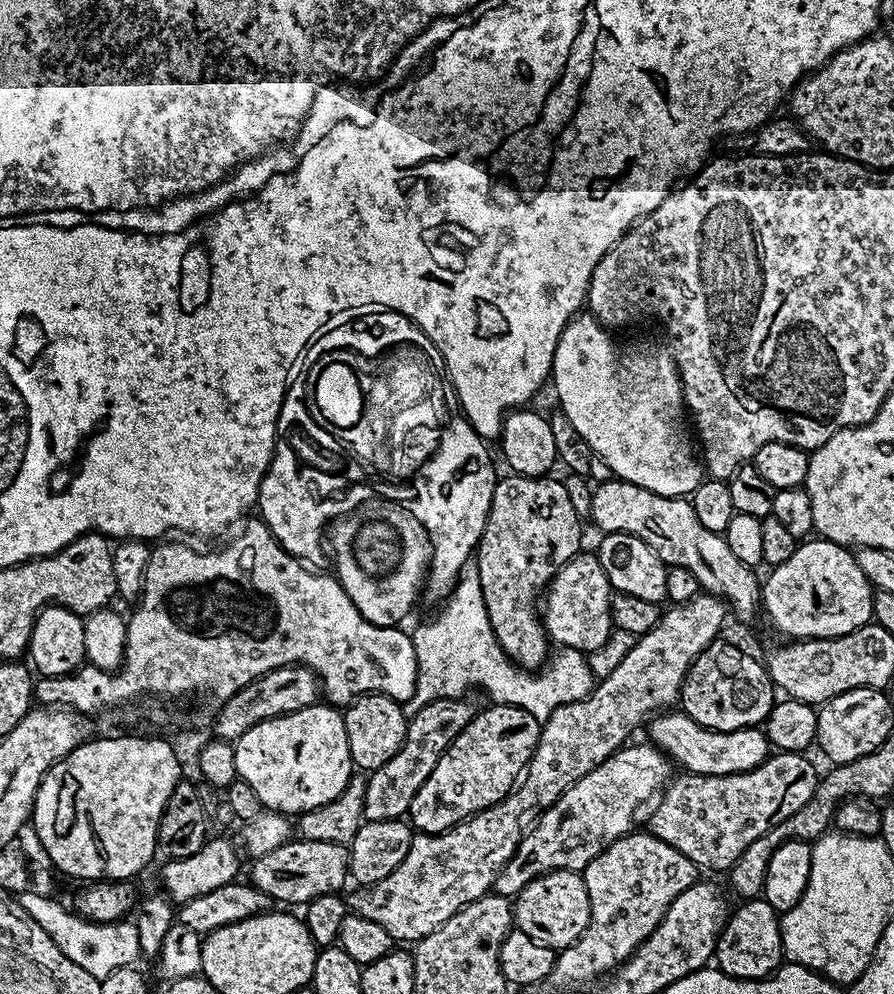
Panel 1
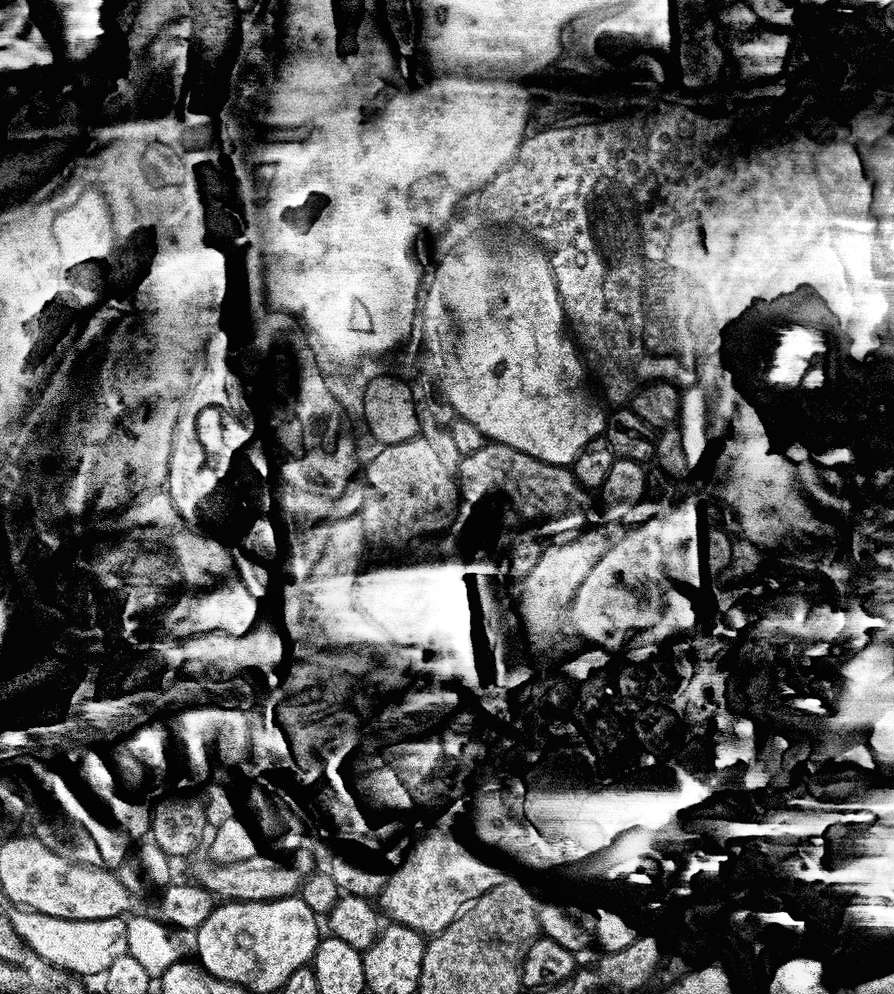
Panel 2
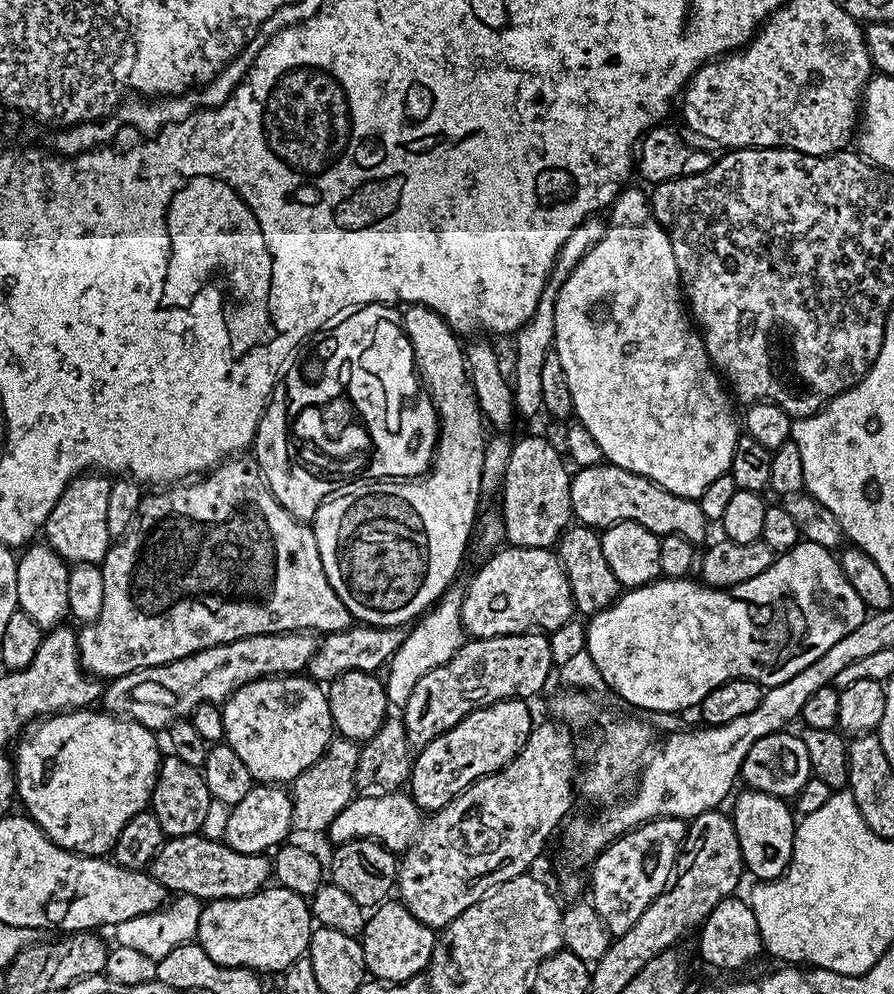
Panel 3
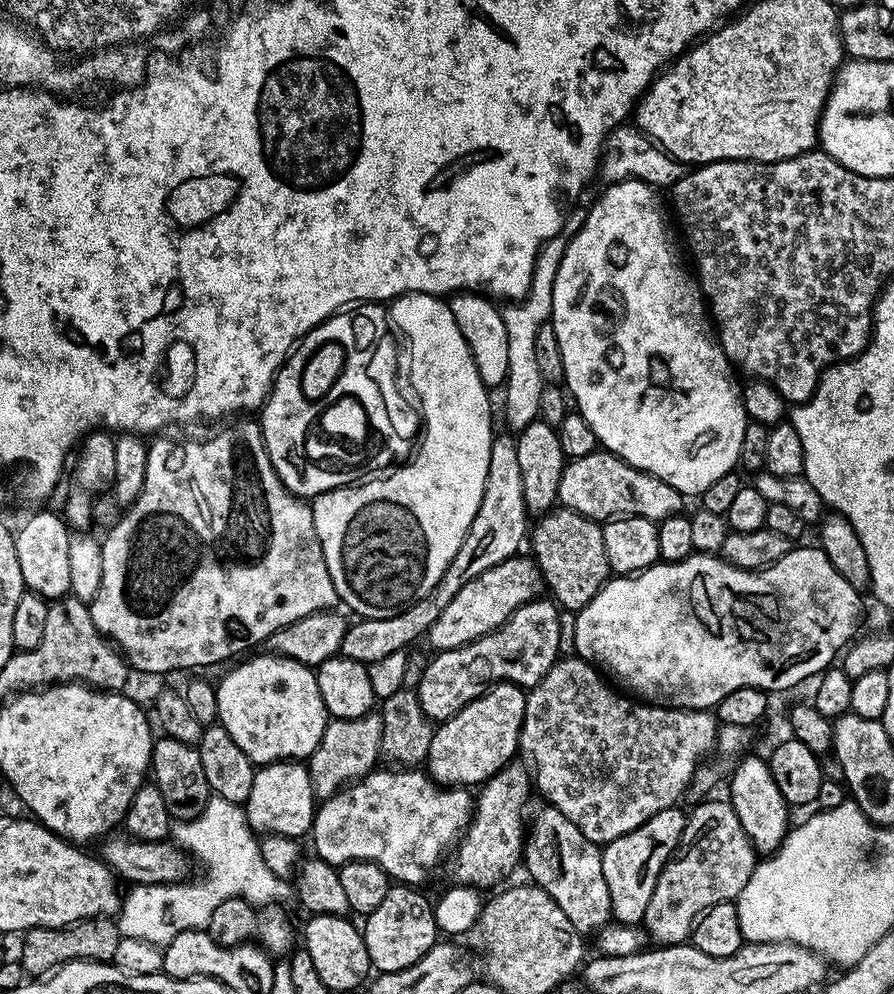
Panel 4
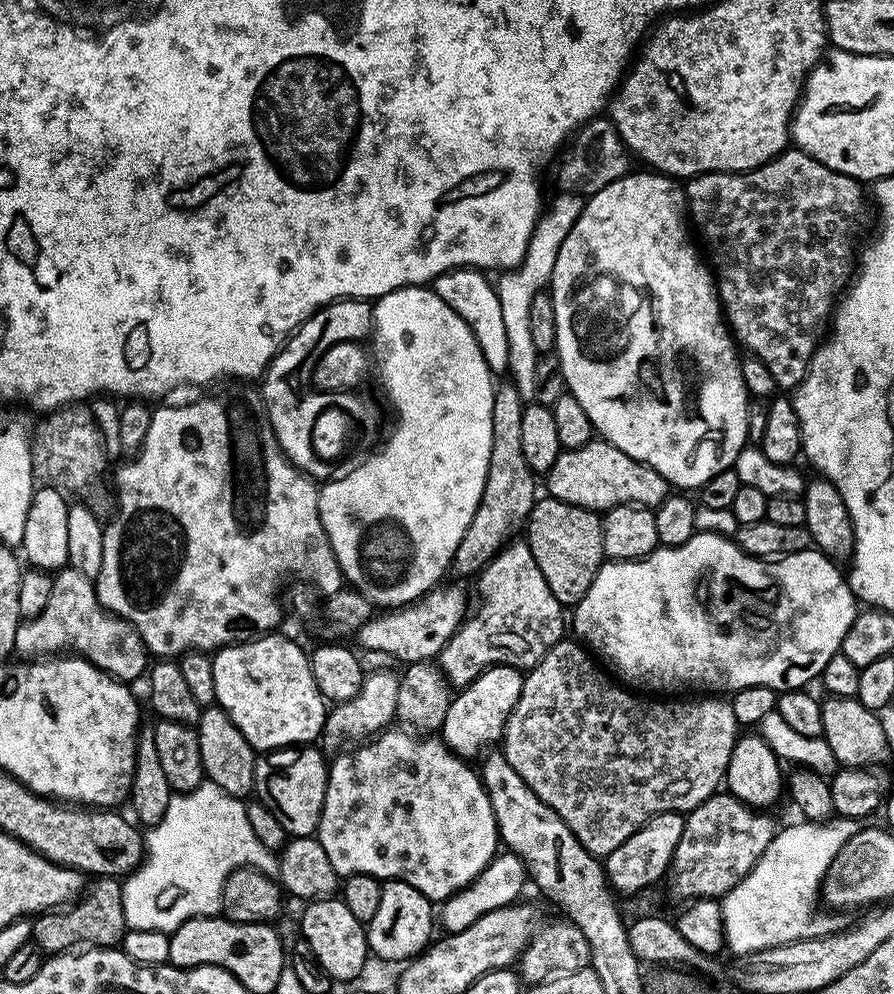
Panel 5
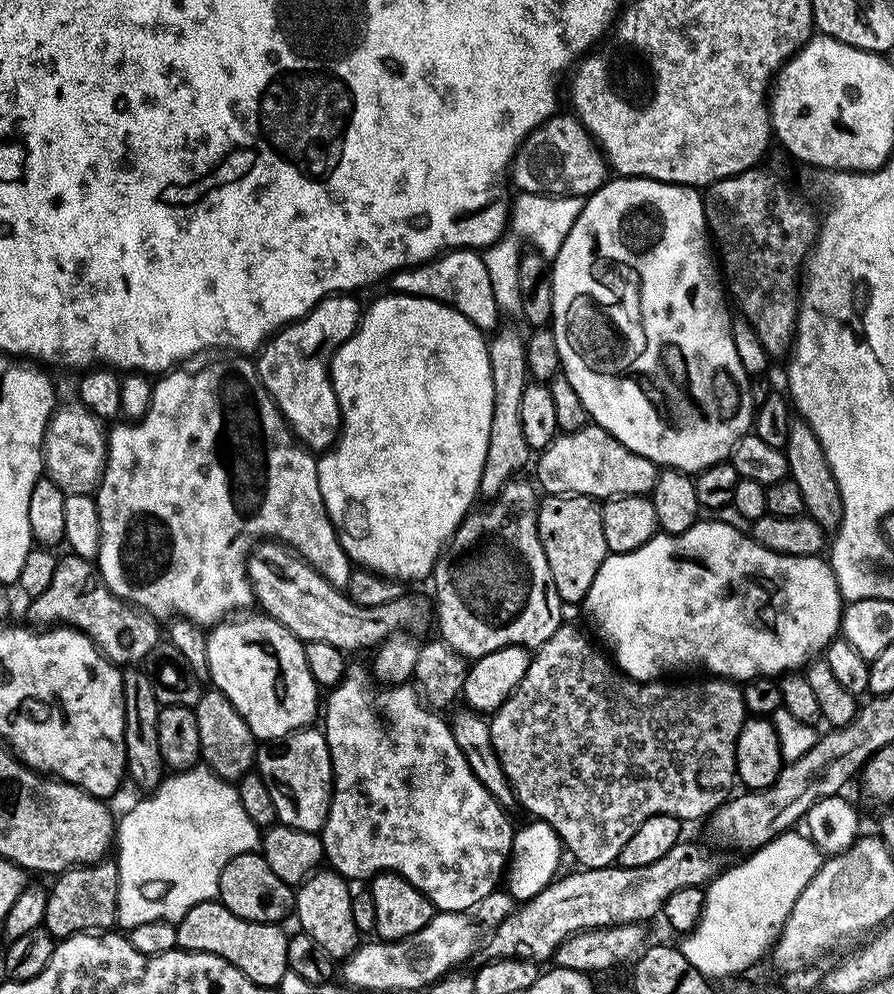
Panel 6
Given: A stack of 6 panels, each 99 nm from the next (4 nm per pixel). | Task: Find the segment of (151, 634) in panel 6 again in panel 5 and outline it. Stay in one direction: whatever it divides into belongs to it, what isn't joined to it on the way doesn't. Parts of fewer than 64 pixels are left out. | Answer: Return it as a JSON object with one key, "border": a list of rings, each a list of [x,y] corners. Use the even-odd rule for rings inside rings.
{"border":[[[65,566],[53,575],[54,587],[50,590],[50,602],[46,602],[46,610],[37,616],[29,616],[21,619],[16,635],[15,651],[21,652],[24,658],[48,658],[53,654],[75,654],[89,660],[94,666],[98,666],[108,675],[121,682],[133,682],[145,675],[150,667],[150,653],[148,647],[142,642],[142,634],[130,626],[128,620],[123,620],[113,612],[105,612],[100,605],[100,599],[96,593],[93,577],[86,576],[77,568]]]}

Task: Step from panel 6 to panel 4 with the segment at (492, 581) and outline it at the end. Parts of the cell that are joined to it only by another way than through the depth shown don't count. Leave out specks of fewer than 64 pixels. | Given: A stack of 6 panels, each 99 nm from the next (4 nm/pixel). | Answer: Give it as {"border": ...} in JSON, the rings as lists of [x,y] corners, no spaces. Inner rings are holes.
{"border":[[[551,599],[531,600],[529,604],[523,604],[503,626],[494,629],[490,634],[449,652],[435,653],[431,657],[433,660],[423,665],[419,681],[414,688],[416,697],[422,710],[428,715],[428,719],[433,722],[443,722],[454,718],[458,710],[462,710],[467,704],[484,695],[494,684],[501,682],[519,684],[521,688],[527,690],[533,688],[538,682],[542,682],[542,678],[546,678],[546,674],[556,665],[560,656],[558,646],[560,611],[561,609]]]}

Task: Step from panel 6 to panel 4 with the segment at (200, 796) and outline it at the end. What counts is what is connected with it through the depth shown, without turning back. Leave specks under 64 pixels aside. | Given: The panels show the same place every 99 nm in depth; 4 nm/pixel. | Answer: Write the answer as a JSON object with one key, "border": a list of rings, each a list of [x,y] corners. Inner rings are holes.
{"border":[[[212,796],[206,810],[202,810],[198,818],[175,825],[174,840],[185,852],[200,859],[204,877],[179,884],[135,885],[131,889],[132,893],[129,896],[127,893],[120,905],[118,923],[121,936],[142,938],[151,944],[163,946],[179,932],[191,928],[207,929],[214,910],[218,910],[218,906],[227,900],[243,897],[253,906],[284,906],[280,904],[293,899],[293,885],[278,882],[274,870],[266,866],[260,853],[257,833],[249,826],[245,809],[241,805]]]}

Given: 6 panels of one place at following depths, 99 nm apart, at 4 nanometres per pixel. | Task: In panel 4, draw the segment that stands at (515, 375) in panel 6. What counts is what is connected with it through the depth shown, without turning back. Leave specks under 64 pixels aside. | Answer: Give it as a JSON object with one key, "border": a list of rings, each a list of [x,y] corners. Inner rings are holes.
{"border":[[[497,435],[493,439],[490,446],[490,466],[478,514],[474,514],[474,522],[470,522],[466,538],[462,546],[458,546],[458,554],[454,554],[438,586],[434,586],[434,590],[430,590],[428,596],[422,597],[396,616],[377,620],[360,618],[355,621],[357,624],[349,623],[348,633],[340,647],[343,656],[370,665],[388,654],[394,654],[395,651],[405,651],[408,648],[407,644],[414,643],[419,636],[420,639],[427,637],[430,626],[438,622],[442,610],[446,610],[446,605],[458,595],[462,586],[466,586],[466,582],[474,582],[478,574],[517,555],[523,549],[520,548],[523,544],[525,547],[526,537],[530,532],[530,513],[522,494],[522,470],[518,467],[516,442],[511,435],[508,436]]]}

